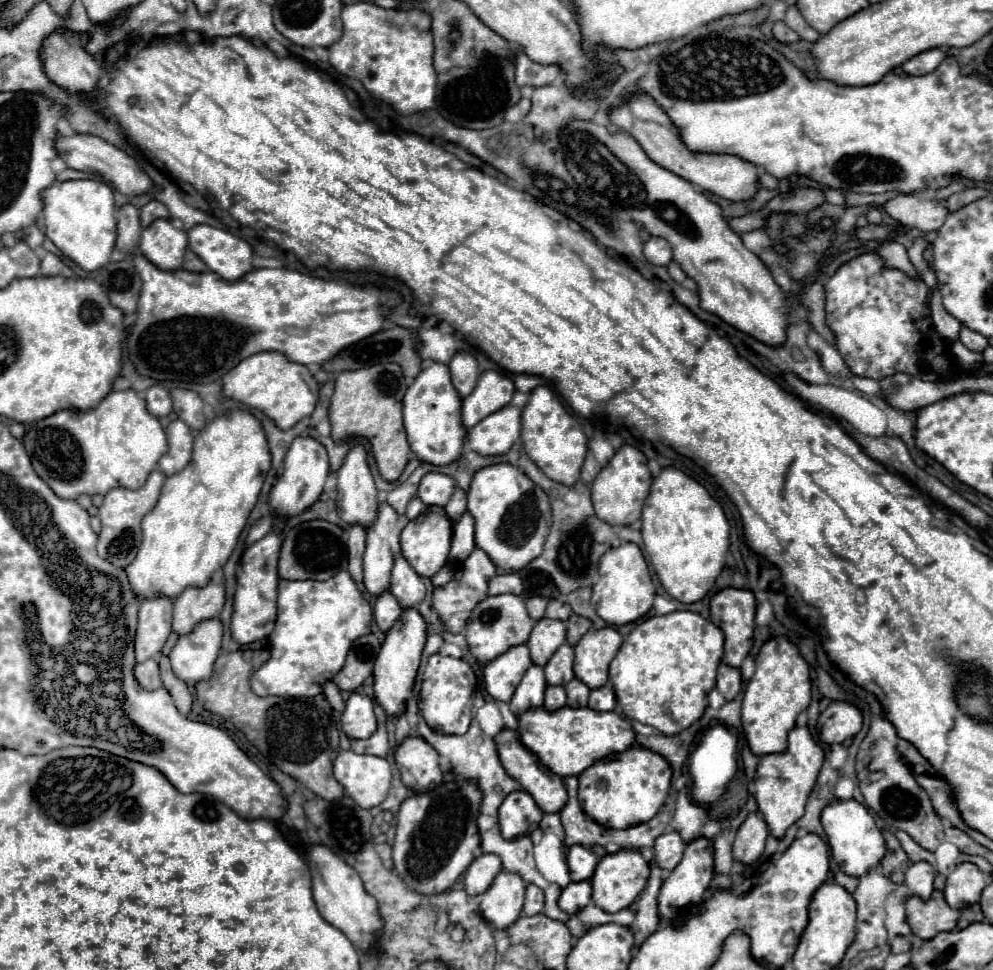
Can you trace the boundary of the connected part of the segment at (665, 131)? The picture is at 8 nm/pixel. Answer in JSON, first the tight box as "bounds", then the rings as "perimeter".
{"bounds":[609,96,759,202],"perimeter":[[[629,96],[617,112],[609,112],[609,122],[625,132],[629,132],[645,150],[645,154],[659,166],[675,172],[677,176],[697,184],[701,190],[717,194],[721,198],[741,202],[751,198],[757,192],[757,178],[759,168],[737,158],[737,156],[725,156],[725,154],[705,154],[705,152],[689,152],[685,144],[681,144],[679,128],[665,116],[665,110],[651,98],[651,96]]]}

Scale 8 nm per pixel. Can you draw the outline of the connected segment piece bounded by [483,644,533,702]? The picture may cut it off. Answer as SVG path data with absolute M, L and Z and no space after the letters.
M525 644L513 646L493 662L489 662L483 670L485 674L485 688L495 700L511 700L521 676L531 666L529 648Z

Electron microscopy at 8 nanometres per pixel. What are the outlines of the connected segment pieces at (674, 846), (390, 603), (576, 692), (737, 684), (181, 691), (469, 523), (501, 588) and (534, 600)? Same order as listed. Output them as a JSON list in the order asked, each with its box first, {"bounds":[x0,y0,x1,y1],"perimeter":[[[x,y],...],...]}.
[{"bounds":[655,830,685,870],"perimeter":[[[667,830],[655,840],[655,860],[663,870],[673,870],[681,862],[683,850],[685,842],[675,830]]]},{"bounds":[375,590,401,632],"perimeter":[[[389,590],[379,594],[375,602],[375,622],[379,624],[379,628],[387,632],[399,616],[401,616],[401,606],[397,604],[397,598]]]},{"bounds":[565,678,591,708],"perimeter":[[[573,678],[573,680],[565,686],[565,690],[567,690],[567,704],[569,704],[569,706],[573,706],[573,708],[587,706],[587,698],[589,698],[589,692],[591,692],[591,690],[589,690],[581,680]]]},{"bounds":[717,664,743,700],"perimeter":[[[727,664],[719,666],[719,670],[717,670],[717,690],[723,692],[725,700],[733,700],[741,692],[741,684],[743,684],[743,678],[741,678],[741,672],[737,668],[727,666]]]},{"bounds":[159,654,193,714],"perimeter":[[[163,654],[159,656],[159,666],[161,666],[161,682],[163,682],[163,686],[171,692],[177,710],[181,714],[187,714],[191,710],[191,704],[193,704],[193,698],[191,698],[191,692],[189,692],[187,684],[179,676],[173,674],[167,656],[163,656]]]},{"bounds":[449,512,475,562],"perimeter":[[[465,512],[461,520],[453,524],[453,542],[451,542],[451,554],[449,554],[451,562],[461,562],[465,560],[465,556],[469,556],[469,552],[473,552],[475,548],[473,528],[475,528],[475,520],[469,512]]]},{"bounds":[487,572,523,594],"perimeter":[[[507,572],[507,574],[497,574],[493,576],[493,580],[489,580],[489,590],[487,594],[523,594],[523,580],[519,574],[515,572]]]},{"bounds":[525,594,547,620],"perimeter":[[[531,594],[531,596],[525,596],[525,604],[527,604],[527,610],[529,610],[529,616],[533,620],[539,620],[545,616],[545,608],[547,608],[547,598],[545,596],[539,596],[539,594]]]}]

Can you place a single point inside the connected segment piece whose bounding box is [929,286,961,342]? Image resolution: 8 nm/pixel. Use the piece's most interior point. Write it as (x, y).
(948, 328)

